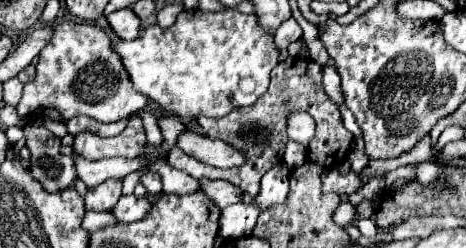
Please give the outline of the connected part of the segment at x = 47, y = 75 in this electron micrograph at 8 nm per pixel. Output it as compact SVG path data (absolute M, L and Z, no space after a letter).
M60 22L56 24L56 32L50 44L42 48L38 56L34 80L24 84L24 94L16 110L20 116L22 112L30 112L32 116L50 116L52 120L58 120L58 122L68 122L70 118L76 118L76 116L90 116L100 122L118 122L142 110L146 106L146 100L148 98L144 94L136 92L132 80L124 72L124 64L120 56L112 52L112 40L104 28L90 22L82 22L82 24Z

